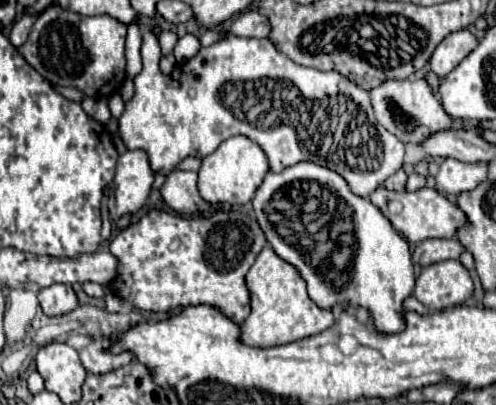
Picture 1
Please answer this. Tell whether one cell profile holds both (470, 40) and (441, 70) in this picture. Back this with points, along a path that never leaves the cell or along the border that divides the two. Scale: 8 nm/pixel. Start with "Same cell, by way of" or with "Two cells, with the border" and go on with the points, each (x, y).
Same cell, by way of (445, 64)

